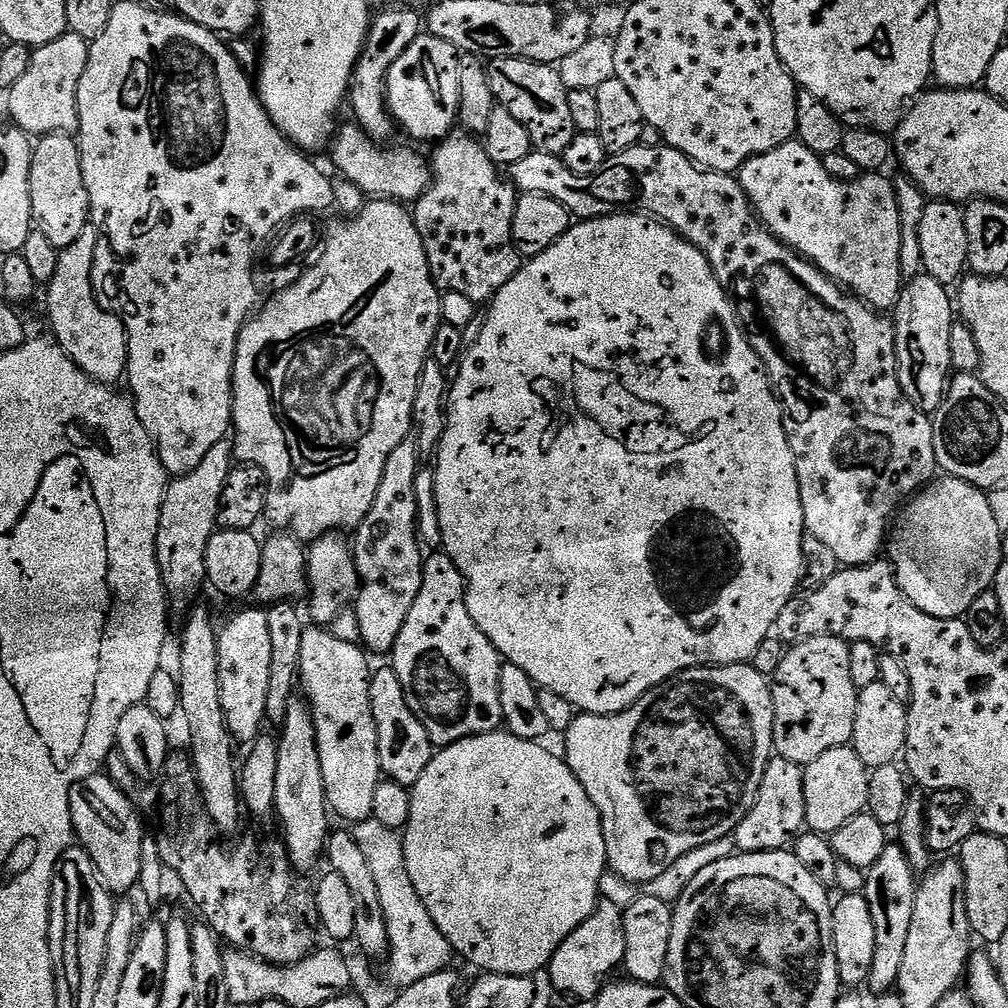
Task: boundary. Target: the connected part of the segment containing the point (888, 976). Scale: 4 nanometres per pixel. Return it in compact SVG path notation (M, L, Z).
M890 842L882 850L878 862L866 869L864 878L863 896L866 902L870 902L870 915L874 917L874 962L870 966L870 978L868 979L867 991L872 991L873 997L887 996L893 991L898 982L898 970L902 970L902 957L906 955L906 941L910 935L910 921L914 918L914 906L916 905L916 889L918 887L917 873L910 866L899 843Z

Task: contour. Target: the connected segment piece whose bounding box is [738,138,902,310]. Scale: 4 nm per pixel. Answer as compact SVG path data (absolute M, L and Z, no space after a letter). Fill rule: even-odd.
M796 138L786 141L782 146L770 150L766 154L758 154L754 158L747 160L739 170L738 179L742 186L742 190L747 194L748 201L752 204L752 208L756 211L756 215L759 216L760 221L765 224L787 248L792 248L799 256L810 261L819 272L824 272L831 280L836 281L837 284L851 292L853 296L864 301L868 307L877 310L895 309L896 304L900 301L900 289L902 287L902 277L900 274L902 226L898 222L896 185L891 179L887 180L884 174L861 174L857 180L851 180L850 182L832 180L830 174L826 174L826 166L824 165L823 159L817 156L815 152L811 152L805 144L801 144L799 139Z

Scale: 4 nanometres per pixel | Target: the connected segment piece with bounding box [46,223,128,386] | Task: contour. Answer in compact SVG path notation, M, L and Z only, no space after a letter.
M89 223L76 241L59 249L58 270L54 270L54 278L46 286L48 320L52 323L51 335L56 343L89 378L100 384L116 386L119 380L121 383L125 379L128 370L128 335L119 315L106 311L92 289L97 246L96 228Z

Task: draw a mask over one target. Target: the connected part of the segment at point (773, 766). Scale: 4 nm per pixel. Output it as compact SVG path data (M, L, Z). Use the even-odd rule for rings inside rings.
M773 755L766 766L766 774L762 778L754 806L735 830L737 849L740 852L779 852L787 849L805 827L805 818L804 768Z

